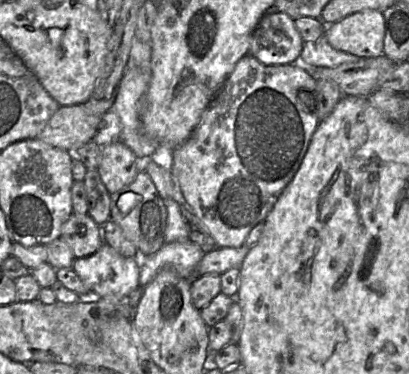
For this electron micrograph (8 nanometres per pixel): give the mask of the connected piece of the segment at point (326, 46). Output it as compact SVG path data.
M323 34L314 42L304 42L299 61L304 67L314 69L321 67L336 68L361 59L361 57L333 48Z

